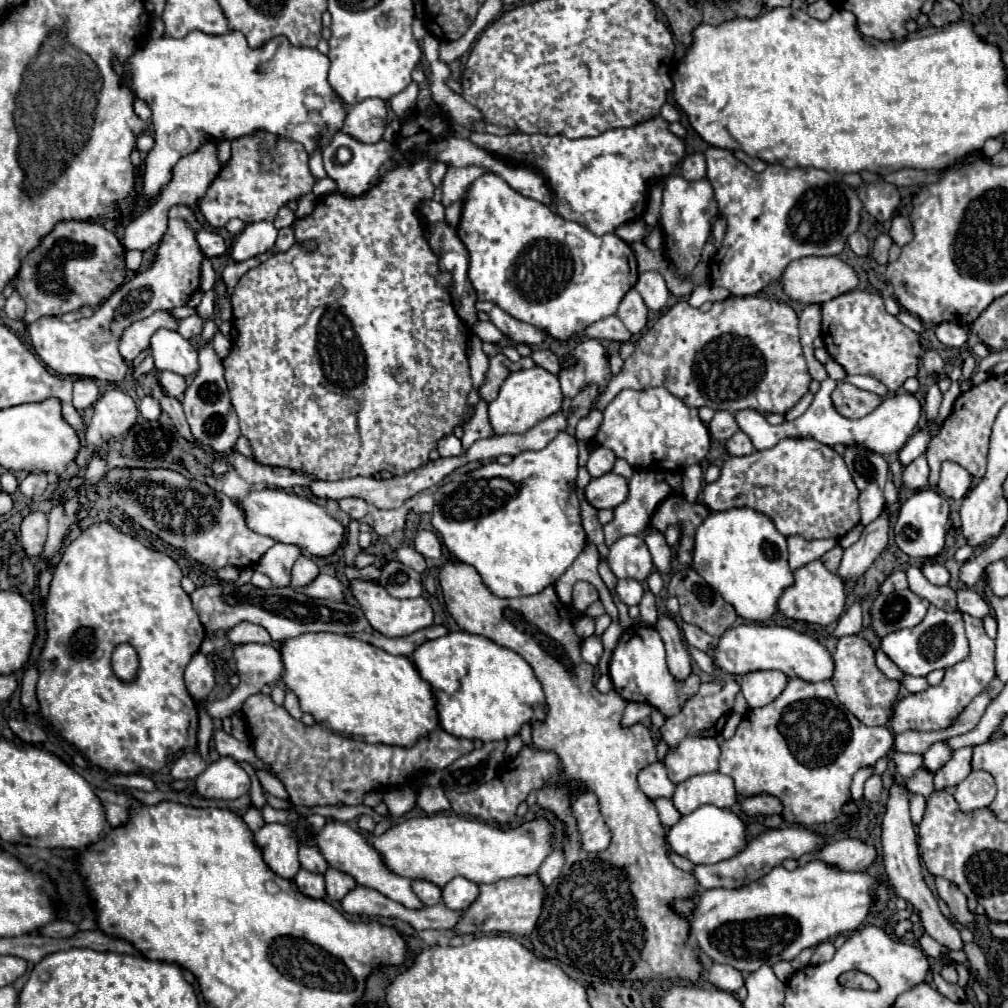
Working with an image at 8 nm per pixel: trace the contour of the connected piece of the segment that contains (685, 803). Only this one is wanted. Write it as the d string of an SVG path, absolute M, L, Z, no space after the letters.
M718 771L694 775L684 783L676 785L672 803L682 815L692 813L694 809L706 803L712 803L722 809L730 809L736 803L734 781Z

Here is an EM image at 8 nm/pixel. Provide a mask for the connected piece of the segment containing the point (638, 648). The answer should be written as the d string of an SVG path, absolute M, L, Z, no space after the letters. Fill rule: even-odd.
M634 625L622 633L610 661L610 679L614 683L616 693L620 693L626 701L648 703L660 709L664 717L674 717L676 713L680 713L684 701L688 701L688 697L692 697L692 693L696 693L702 683L696 673L690 673L684 681L676 681L676 677L672 677L668 669L664 643L658 631L654 627L644 625Z

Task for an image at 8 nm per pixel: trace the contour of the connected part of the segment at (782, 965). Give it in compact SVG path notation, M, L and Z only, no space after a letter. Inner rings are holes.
M778 961L776 965L772 965L772 969L774 969L774 973L776 973L776 977L780 979L780 981L788 981L790 977L792 977L792 973L794 973L794 967L788 963L788 961Z

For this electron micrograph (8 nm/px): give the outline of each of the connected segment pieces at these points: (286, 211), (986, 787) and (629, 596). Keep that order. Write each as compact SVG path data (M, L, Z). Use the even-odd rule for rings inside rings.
M282 207L282 209L278 211L276 219L274 219L274 227L276 227L276 229L288 227L288 225L292 225L292 221L294 221L294 219L296 219L296 217L294 217L292 209L290 209L290 207Z
M972 771L954 793L962 811L974 811L980 807L988 807L996 795L994 777L986 771Z
M620 579L616 585L616 593L626 605L638 605L642 601L644 589L636 579Z

